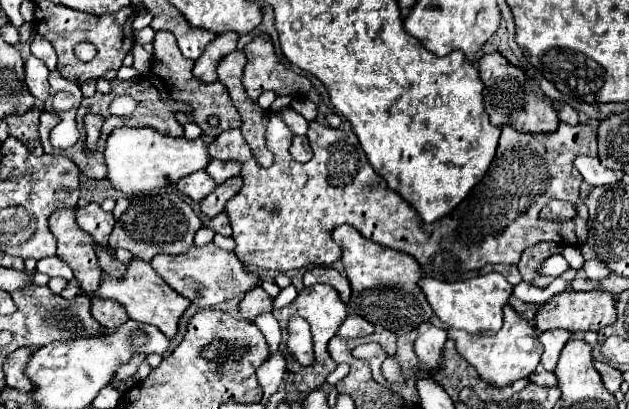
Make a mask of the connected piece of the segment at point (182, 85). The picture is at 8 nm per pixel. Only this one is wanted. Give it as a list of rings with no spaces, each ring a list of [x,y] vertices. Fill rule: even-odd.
[[[156,32],[156,38],[154,38],[154,58],[152,58],[152,72],[158,74],[160,78],[166,80],[166,86],[170,88],[170,94],[174,100],[184,100],[184,102],[190,102],[192,104],[192,114],[178,114],[178,122],[180,124],[186,124],[186,122],[194,122],[202,128],[202,134],[204,136],[212,136],[216,138],[220,132],[224,130],[230,130],[230,128],[240,128],[242,126],[242,120],[240,120],[240,114],[238,110],[234,108],[234,104],[230,102],[230,96],[226,94],[226,86],[222,86],[222,82],[212,82],[212,84],[206,84],[206,82],[200,82],[198,78],[194,78],[192,74],[192,66],[194,62],[184,58],[178,44],[176,44],[176,38],[174,34],[170,32]],[[214,114],[220,118],[220,126],[218,128],[210,128],[206,118]]]

